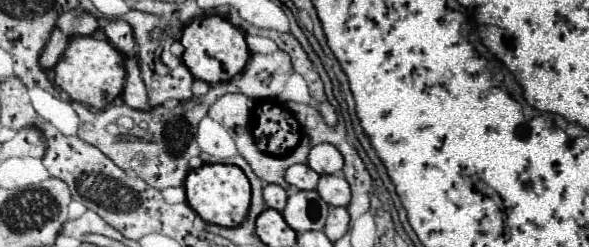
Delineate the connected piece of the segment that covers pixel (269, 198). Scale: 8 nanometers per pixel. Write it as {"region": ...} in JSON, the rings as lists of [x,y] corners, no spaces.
{"region":[[[266,185],[264,187],[264,201],[268,207],[276,209],[276,211],[282,211],[284,205],[286,205],[286,191],[280,187],[280,185]]]}

